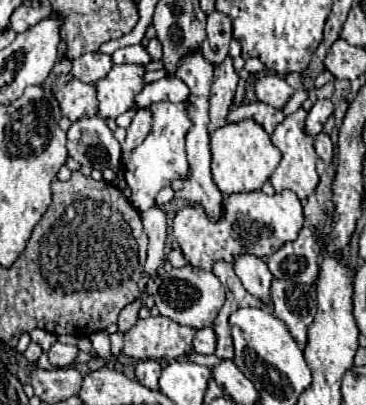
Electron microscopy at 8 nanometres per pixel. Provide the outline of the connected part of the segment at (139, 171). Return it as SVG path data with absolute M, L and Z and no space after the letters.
M159 102L151 106L153 112L153 128L149 136L143 140L143 144L135 146L125 158L123 158L123 172L125 180L131 188L131 204L135 202L135 208L139 212L149 210L155 204L155 196L161 188L171 186L173 180L187 176L187 154L185 154L185 134L191 128L191 120L185 112L187 102Z

